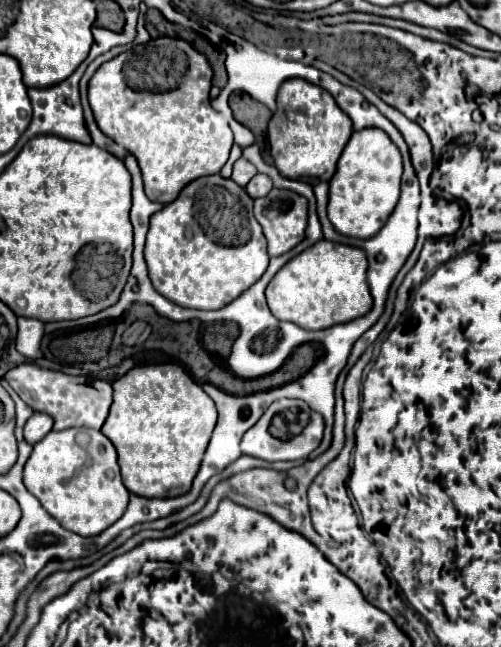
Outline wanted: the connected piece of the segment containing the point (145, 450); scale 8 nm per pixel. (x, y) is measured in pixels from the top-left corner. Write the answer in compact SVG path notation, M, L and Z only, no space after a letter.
M140 365L112 383L114 403L102 433L118 451L122 483L142 497L184 495L198 473L212 429L216 407L208 393L180 365Z

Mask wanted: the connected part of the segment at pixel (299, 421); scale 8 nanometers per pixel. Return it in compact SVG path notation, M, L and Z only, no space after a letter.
M280 399L274 401L260 421L250 427L250 431L242 437L242 453L252 455L264 461L294 461L308 457L322 441L324 419L320 413L312 411L304 401L298 399Z

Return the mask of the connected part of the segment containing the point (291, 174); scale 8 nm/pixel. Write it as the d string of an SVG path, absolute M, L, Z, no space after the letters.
M286 79L278 89L276 103L278 109L268 123L268 141L280 175L288 179L300 179L310 185L318 181L330 181L336 161L352 135L352 121L348 115L340 111L328 91L308 83L306 79Z

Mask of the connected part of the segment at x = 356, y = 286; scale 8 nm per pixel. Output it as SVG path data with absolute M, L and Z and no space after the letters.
M320 239L310 249L292 257L268 283L266 299L272 315L308 331L346 323L372 309L372 295L366 281L366 255L358 247Z

